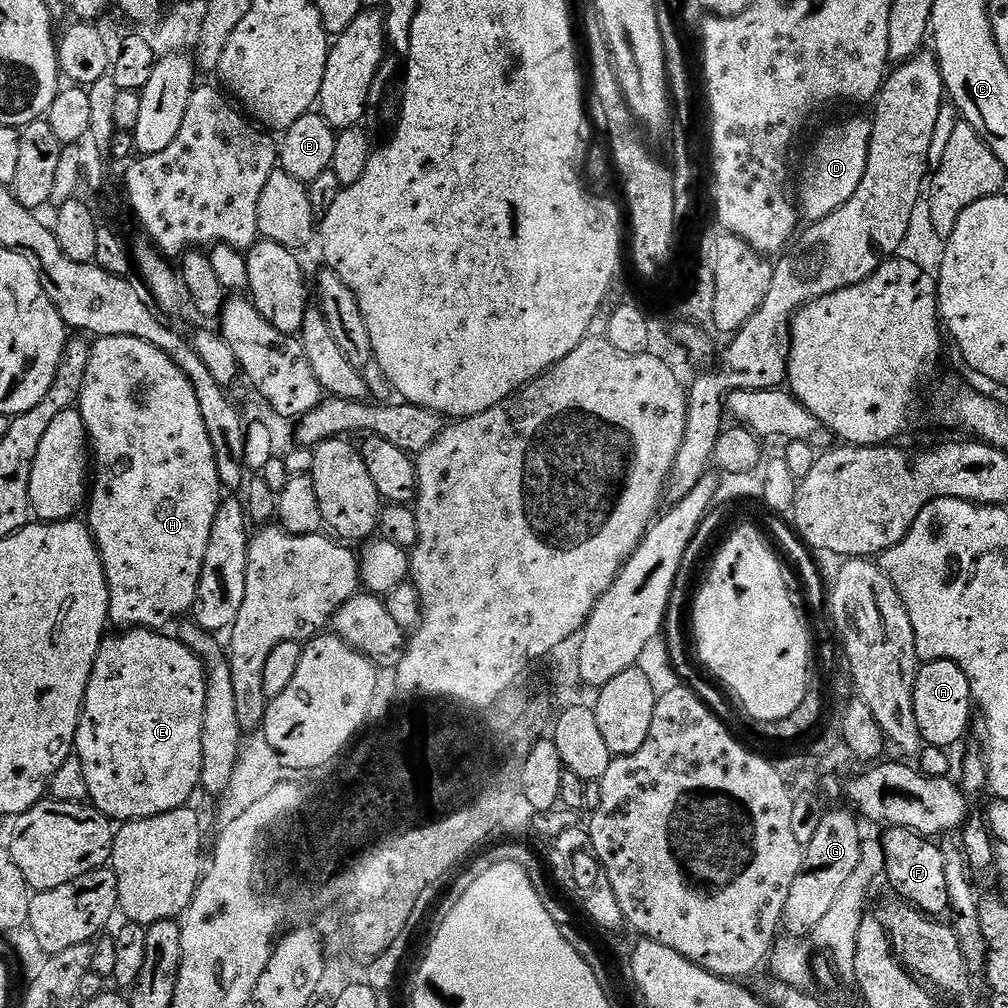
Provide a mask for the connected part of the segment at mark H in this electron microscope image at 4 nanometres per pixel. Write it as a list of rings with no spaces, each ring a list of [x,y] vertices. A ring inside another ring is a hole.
[[[101,336],[91,345],[91,349],[90,366],[86,366],[86,382],[80,391],[78,410],[84,419],[90,441],[90,452],[94,457],[94,479],[90,484],[90,499],[86,504],[86,513],[88,512],[86,523],[96,540],[106,574],[110,594],[108,618],[113,625],[117,624],[117,629],[120,630],[130,628],[164,630],[167,629],[167,624],[175,625],[181,618],[187,617],[192,607],[196,605],[198,582],[202,574],[202,566],[206,562],[206,550],[210,546],[214,520],[222,499],[222,485],[218,478],[214,446],[210,446],[210,434],[206,432],[206,422],[202,418],[202,409],[198,406],[198,394],[194,394],[194,386],[190,378],[186,378],[186,374],[182,374],[182,370],[174,362],[170,362],[170,358],[162,354],[162,350],[150,346],[150,342],[142,342],[138,338],[129,336]]]

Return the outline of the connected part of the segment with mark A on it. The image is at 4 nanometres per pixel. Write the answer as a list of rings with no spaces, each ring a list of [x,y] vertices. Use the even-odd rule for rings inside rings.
[[[929,660],[921,663],[916,674],[914,686],[914,718],[918,718],[918,730],[922,734],[925,745],[933,748],[951,749],[951,744],[956,744],[968,732],[968,723],[974,717],[972,691],[966,674],[952,660]]]

